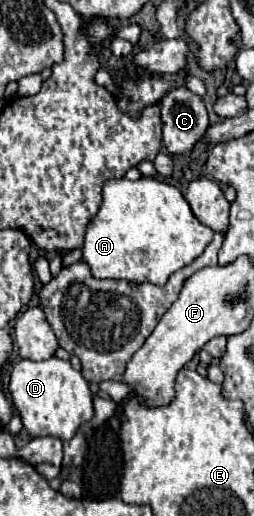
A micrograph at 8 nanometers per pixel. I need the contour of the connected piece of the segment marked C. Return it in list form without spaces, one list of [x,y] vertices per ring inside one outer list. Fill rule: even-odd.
[[[186,86],[172,90],[160,102],[164,146],[170,156],[186,156],[208,130],[204,102]]]

